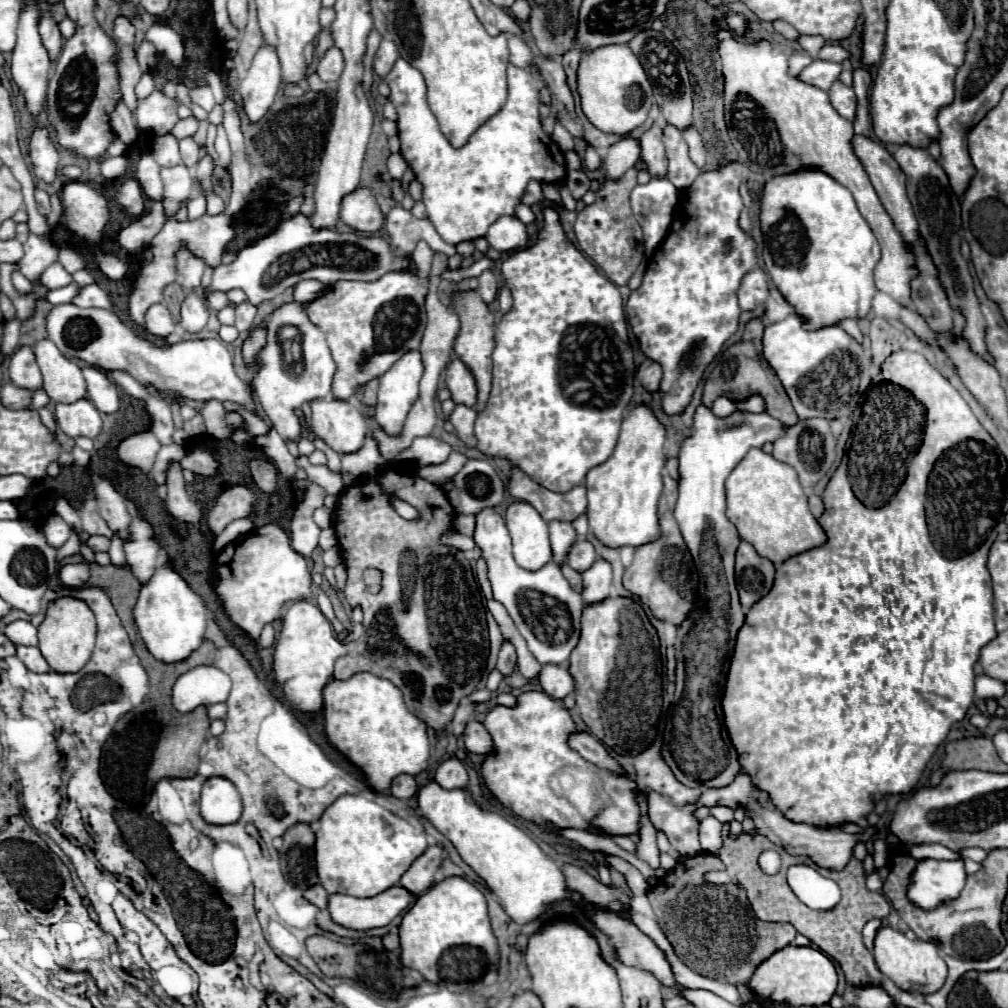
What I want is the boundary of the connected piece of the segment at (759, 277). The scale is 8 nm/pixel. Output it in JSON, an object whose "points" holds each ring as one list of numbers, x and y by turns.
{"points":[[756,268,750,274,746,274,746,278,742,280,742,286,738,290,740,308,754,310,758,306,764,306,768,298,770,298,770,284,768,284,766,272,762,268]]}

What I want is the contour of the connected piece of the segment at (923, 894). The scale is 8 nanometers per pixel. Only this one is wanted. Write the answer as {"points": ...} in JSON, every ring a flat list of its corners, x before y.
{"points":[[918,860,910,874,908,900,922,910,934,910,940,904,952,902,960,896,966,882,964,860]]}

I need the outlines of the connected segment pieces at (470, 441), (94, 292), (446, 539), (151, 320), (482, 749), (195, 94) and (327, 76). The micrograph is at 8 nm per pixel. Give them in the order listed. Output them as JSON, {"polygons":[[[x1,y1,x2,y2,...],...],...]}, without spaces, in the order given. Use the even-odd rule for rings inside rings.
{"polygons":[[[456,406,452,416,450,416,450,422,454,424,456,428,456,434,458,438,468,446,468,448,474,448,476,446,476,438,474,438,474,422,476,422,476,412,474,408,468,408,468,406]],[[96,284,84,286,82,292,72,302,76,306,98,306,98,308,110,308,112,306,110,296,104,290,100,290]],[[450,530,450,532,442,534,442,536,440,536,440,542,442,542,442,544,448,544,448,546,454,546,454,548,458,548,458,550,462,550,462,552,472,550,472,544,474,544,474,540,472,540,470,536,464,536,464,534,456,532,456,530]],[[152,304,146,312,146,330,156,334,156,336,168,336,170,332,174,332,176,322,170,314,170,310,164,304]],[[476,720,468,722,462,738,464,738,464,744,466,744,468,752,474,752,474,754,492,754,494,752,492,738,490,738,488,730]],[[198,86,198,88,192,88,192,90,190,90,190,100,192,100,194,104,202,106,206,112,210,112,210,110,214,108,214,104,216,104,210,86]],[[332,46,332,48,328,48,328,50,324,52,324,56,320,58,320,62,318,62,318,66,316,66,316,74,318,74,324,82,328,82,328,84,336,84,338,78,340,78,340,74,342,74,342,66,344,66,344,62,342,62,342,52]]]}

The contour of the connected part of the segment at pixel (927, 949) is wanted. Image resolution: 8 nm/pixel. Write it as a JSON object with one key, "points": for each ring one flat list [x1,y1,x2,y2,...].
{"points":[[880,928,874,940,874,960,880,972,890,978,900,990,932,994,942,988,946,980,946,964,938,956,936,942,912,942,894,928]]}

